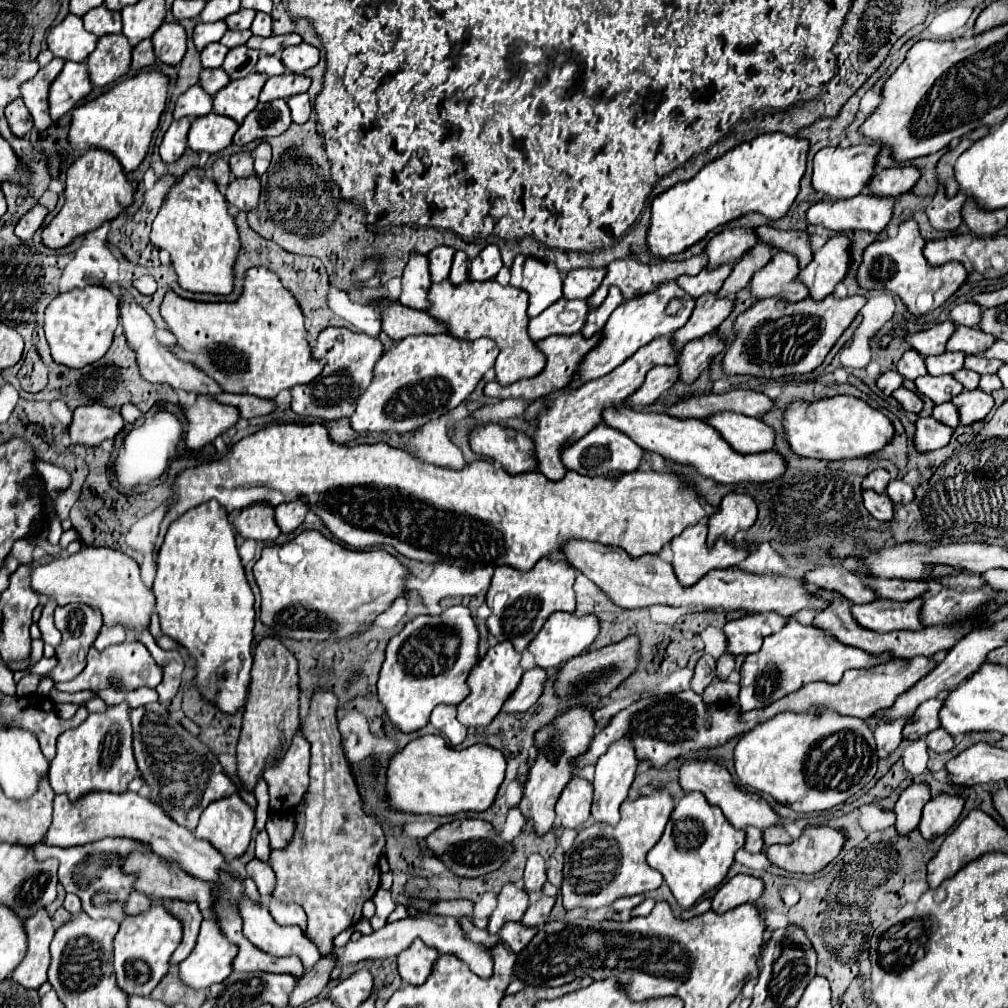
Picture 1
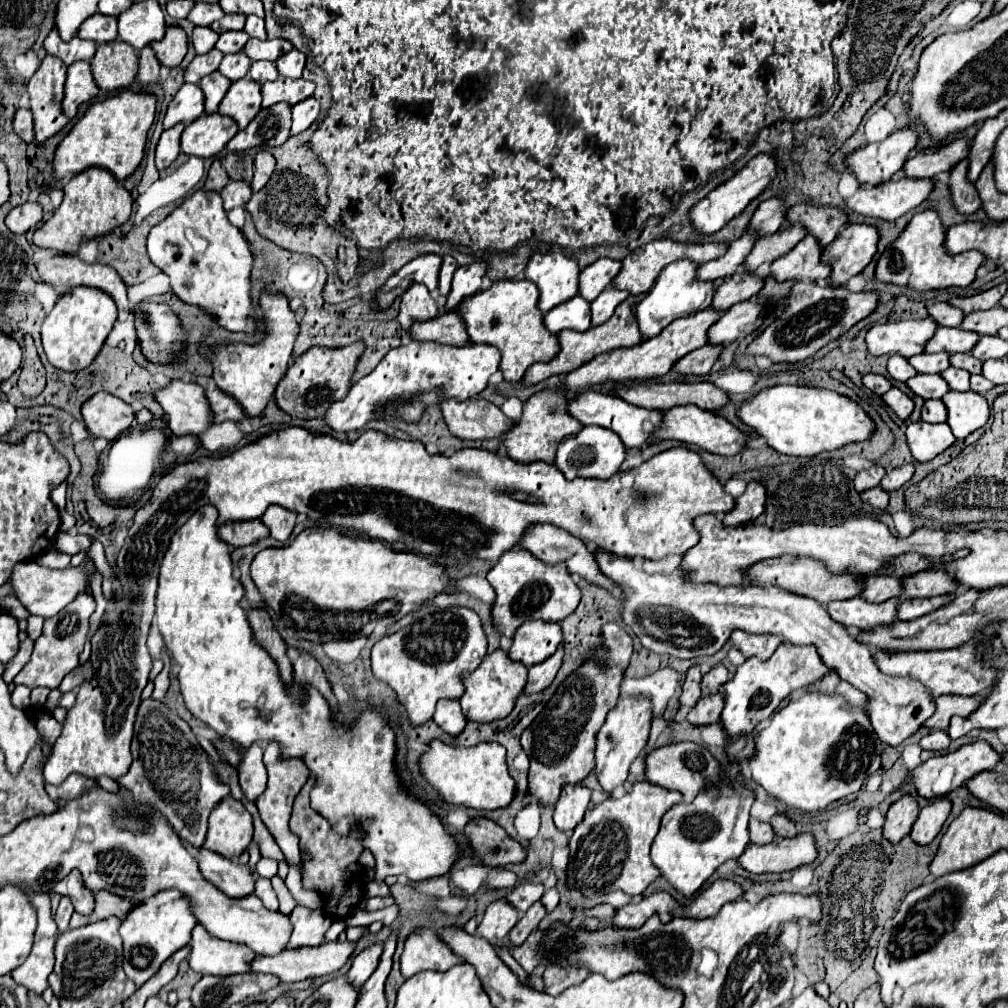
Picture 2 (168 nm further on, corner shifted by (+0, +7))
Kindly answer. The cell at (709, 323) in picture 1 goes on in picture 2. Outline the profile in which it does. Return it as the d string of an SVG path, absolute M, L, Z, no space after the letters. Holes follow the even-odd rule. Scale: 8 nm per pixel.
M738 269L734 275L714 281L714 299L710 307L722 313L732 305L754 297L762 289L762 285L764 285L764 279L758 279L752 273L746 275L744 269Z

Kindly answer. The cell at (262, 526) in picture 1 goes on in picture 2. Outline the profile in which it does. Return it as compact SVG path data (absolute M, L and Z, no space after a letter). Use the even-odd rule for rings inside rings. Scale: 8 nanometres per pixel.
M250 519L248 523L224 523L220 525L220 537L232 547L250 545L262 537L268 537L268 527L260 519Z

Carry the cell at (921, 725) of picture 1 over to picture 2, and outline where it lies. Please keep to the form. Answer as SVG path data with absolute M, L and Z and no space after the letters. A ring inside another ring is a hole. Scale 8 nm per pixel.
M940 695L934 699L936 711L934 715L924 721L924 727L928 729L948 729L948 723L954 715L966 717L970 715L982 701L982 695L972 695L972 697L962 697L962 695Z

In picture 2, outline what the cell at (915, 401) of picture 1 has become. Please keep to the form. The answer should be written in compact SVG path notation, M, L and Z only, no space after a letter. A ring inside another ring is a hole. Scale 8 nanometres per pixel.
M892 387L882 399L888 403L888 407L890 407L900 419L908 419L910 413L914 411L914 401L912 401L906 393L902 393L898 387Z

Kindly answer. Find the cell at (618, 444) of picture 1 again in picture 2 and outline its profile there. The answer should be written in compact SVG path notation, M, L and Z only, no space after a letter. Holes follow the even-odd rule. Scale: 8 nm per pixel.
M584 427L578 435L560 441L556 453L556 467L566 475L566 479L574 479L574 477L608 479L610 475L620 471L624 459L626 459L626 447L620 435L616 435L616 431L604 427Z

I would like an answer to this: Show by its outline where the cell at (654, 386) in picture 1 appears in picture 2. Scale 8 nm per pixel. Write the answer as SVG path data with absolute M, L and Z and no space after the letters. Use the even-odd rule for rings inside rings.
M704 345L696 351L690 351L684 355L684 359L678 359L672 365L672 373L680 375L706 375L712 371L712 365L718 359L718 353L722 351L720 345Z

